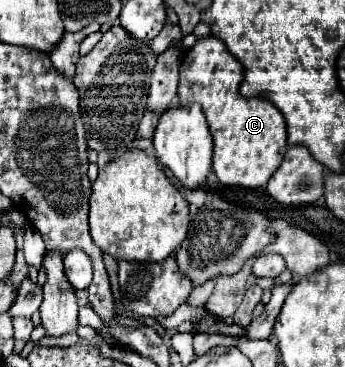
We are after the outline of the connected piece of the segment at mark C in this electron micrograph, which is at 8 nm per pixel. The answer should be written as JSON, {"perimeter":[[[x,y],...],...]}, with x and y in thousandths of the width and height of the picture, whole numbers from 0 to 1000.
{"perimeter":[[[620,98],[580,104],[533,153],[522,180],[522,229],[516,229],[516,267],[522,289],[551,289],[557,278],[574,278],[586,289],[586,305],[603,327],[614,376],[620,376],[620,431],[614,458],[638,501],[649,507],[707,507],[707,512],[754,512],[771,507],[777,485],[794,474],[794,463],[812,452],[835,387],[829,387],[829,332],[812,311],[812,300],[788,278],[765,278],[754,267],[701,267],[690,240],[707,207],[701,174],[661,142],[643,109],[626,109]]]}

